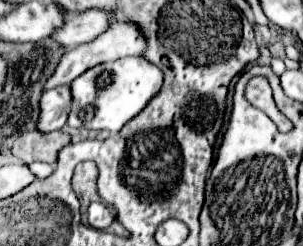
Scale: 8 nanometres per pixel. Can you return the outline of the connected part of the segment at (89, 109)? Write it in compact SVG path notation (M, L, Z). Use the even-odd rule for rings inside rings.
M120 58L88 68L88 72L78 76L70 84L72 104L66 124L70 128L118 132L130 118L134 118L148 104L148 100L160 90L160 86L162 70L144 58Z

